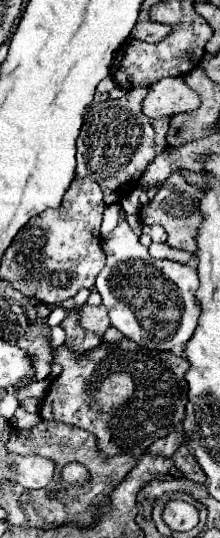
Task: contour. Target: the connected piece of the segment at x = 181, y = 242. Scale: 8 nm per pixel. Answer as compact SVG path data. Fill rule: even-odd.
M176 170L172 172L164 182L162 186L158 188L156 196L140 210L140 220L142 224L160 224L164 226L164 230L168 232L168 244L172 248L178 248L178 250L186 250L190 254L196 252L196 230L200 226L200 212L198 212L198 196L202 194L200 188L196 186L190 186L182 172Z

